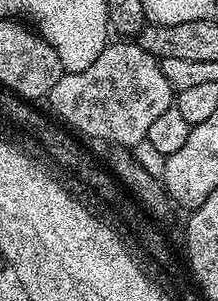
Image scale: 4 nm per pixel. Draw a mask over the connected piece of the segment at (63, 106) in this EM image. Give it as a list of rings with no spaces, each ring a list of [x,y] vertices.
[[[118,39],[115,45],[114,42],[107,44],[106,49],[96,55],[96,63],[92,63],[92,67],[84,71],[63,72],[60,83],[52,87],[48,98],[51,109],[49,112],[63,126],[71,130],[79,129],[84,136],[95,137],[98,141],[111,141],[111,146],[114,147],[133,147],[146,139],[148,127],[152,127],[152,122],[164,111],[168,111],[175,101],[176,91],[168,83],[168,79],[164,79],[159,58],[148,55],[148,51],[144,51],[130,39]]]

